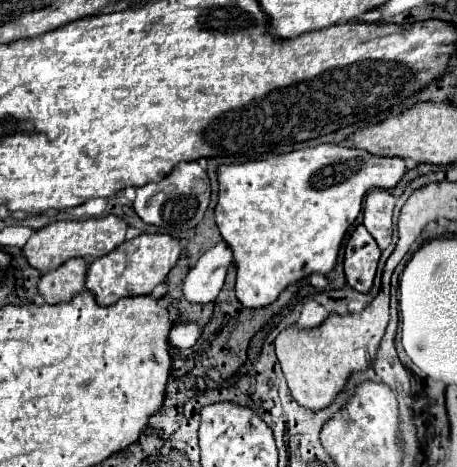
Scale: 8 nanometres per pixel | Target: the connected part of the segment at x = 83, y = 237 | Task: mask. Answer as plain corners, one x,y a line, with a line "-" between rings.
107,215
107,217
99,217
99,219
85,219
85,221
55,221
43,229
37,229
31,235
31,239
25,243
23,253
35,269
39,269
41,273
49,273
73,257
107,255
117,245
127,241
125,239
127,229
129,229
129,225
117,215

